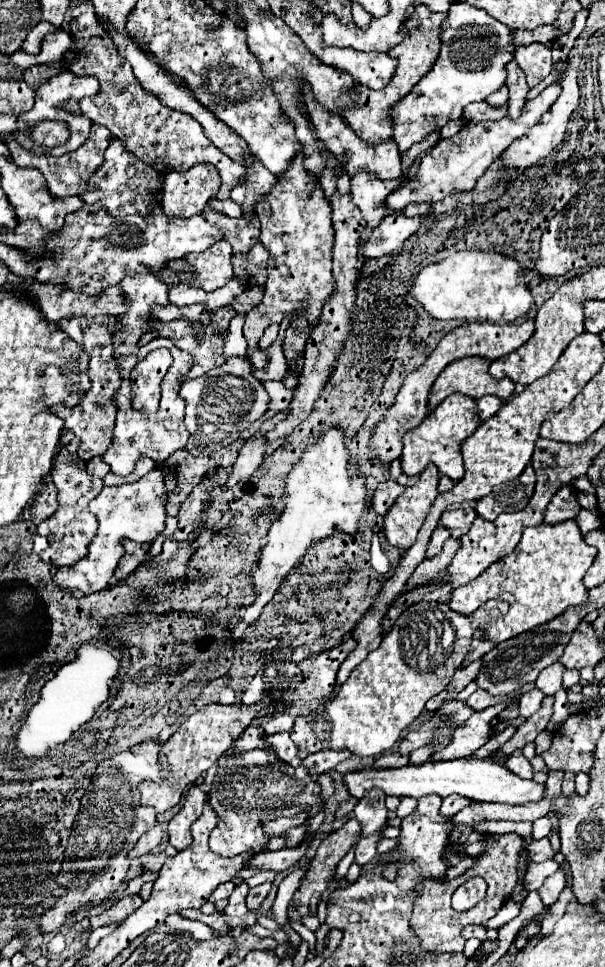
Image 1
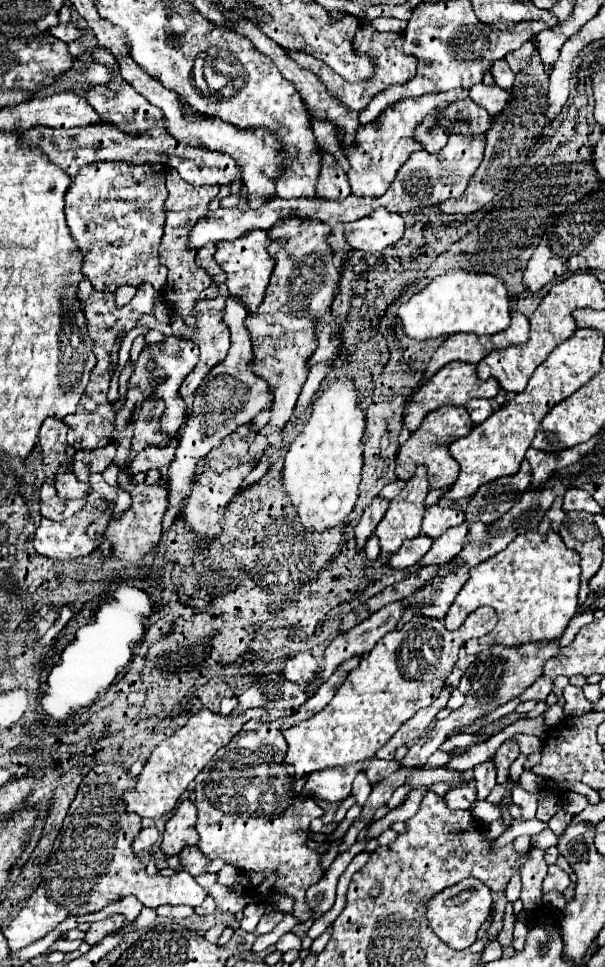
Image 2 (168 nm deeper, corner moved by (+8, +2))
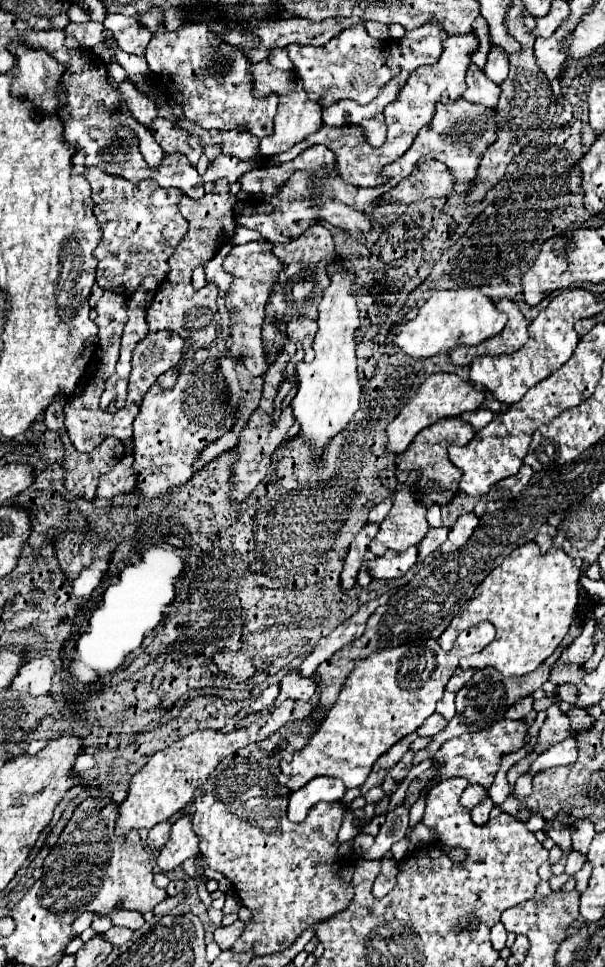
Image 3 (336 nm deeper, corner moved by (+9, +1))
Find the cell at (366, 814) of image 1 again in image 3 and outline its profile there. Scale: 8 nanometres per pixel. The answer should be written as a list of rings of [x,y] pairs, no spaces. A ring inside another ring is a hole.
[[[426,637],[356,661],[316,735],[290,763],[280,763],[282,773],[288,777],[286,787],[298,791],[310,779],[322,775],[342,779],[348,789],[360,787],[378,757],[404,735],[416,731],[436,711],[436,703],[442,699],[444,687],[456,667],[458,655],[444,651],[436,639]]]

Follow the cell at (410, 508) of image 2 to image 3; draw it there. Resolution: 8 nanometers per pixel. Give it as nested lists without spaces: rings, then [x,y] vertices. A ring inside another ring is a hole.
[[[402,487],[394,493],[394,505],[380,523],[380,531],[372,539],[370,551],[376,557],[382,557],[388,549],[406,551],[418,545],[428,529],[426,509],[416,497],[416,487]]]

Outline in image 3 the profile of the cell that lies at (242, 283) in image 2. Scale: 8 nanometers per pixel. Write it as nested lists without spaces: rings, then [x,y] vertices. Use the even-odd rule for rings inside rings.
[[[256,241],[235,245],[223,262],[226,273],[230,273],[234,277],[230,289],[226,291],[226,297],[224,297],[226,309],[228,309],[230,321],[232,321],[230,353],[232,353],[232,357],[240,359],[254,377],[262,377],[270,367],[270,363],[266,359],[264,341],[262,341],[262,323],[264,323],[264,311],[266,311],[268,299],[274,293],[274,285],[276,285],[278,273],[282,269],[282,263],[272,252],[272,247],[273,245],[270,243]]]

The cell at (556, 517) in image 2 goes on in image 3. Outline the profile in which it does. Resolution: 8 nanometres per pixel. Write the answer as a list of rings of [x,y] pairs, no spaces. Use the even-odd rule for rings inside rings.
[[[542,525],[542,527],[540,527],[540,531],[538,531],[538,535],[534,537],[534,541],[538,543],[538,547],[540,547],[540,551],[542,551],[542,553],[546,553],[546,551],[548,551],[548,547],[552,545],[554,533],[556,533],[556,529],[554,529],[554,527],[550,527],[550,525]]]

